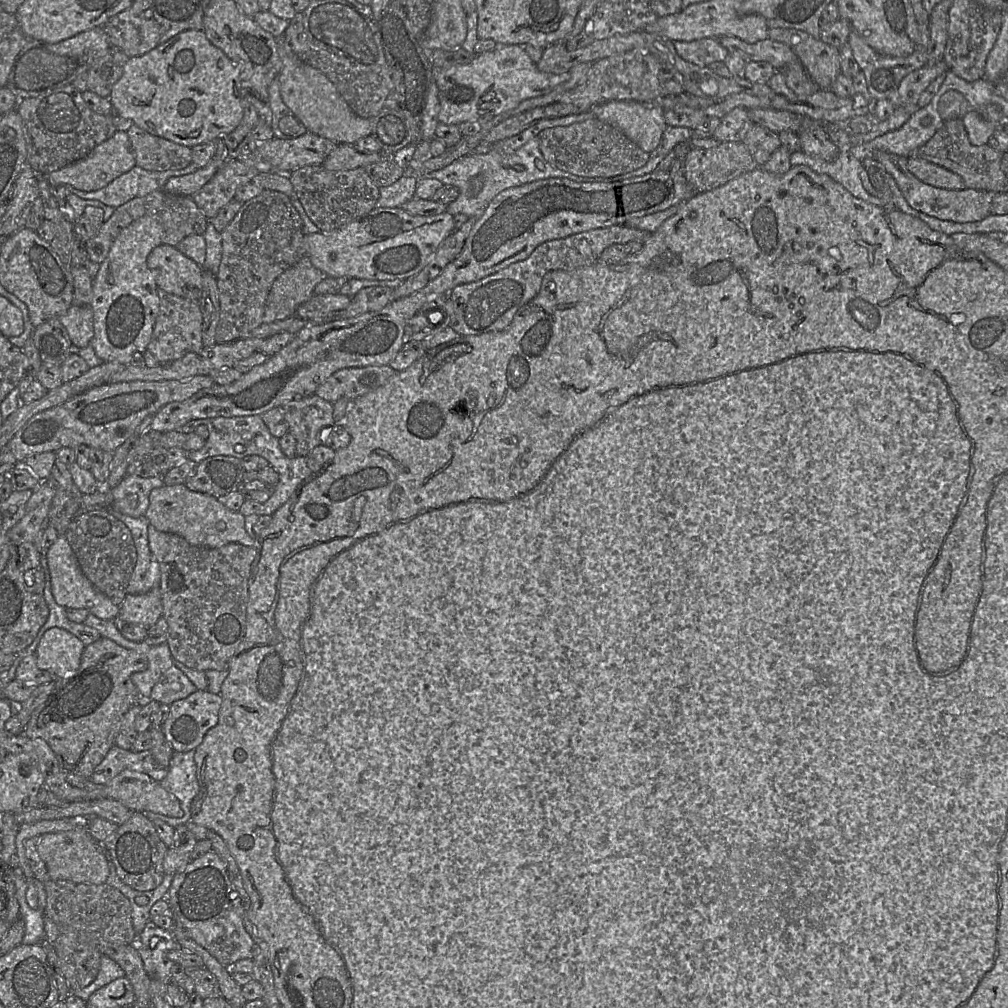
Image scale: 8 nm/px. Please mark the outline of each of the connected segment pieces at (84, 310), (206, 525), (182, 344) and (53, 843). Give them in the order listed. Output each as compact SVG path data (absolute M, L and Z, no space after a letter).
M72 305L67 312L59 317L74 346L87 347L93 336L93 311L90 306Z
M184 484L163 485L153 489L149 495L149 506L145 517L158 531L177 534L195 546L219 548L236 542L256 548L256 541L246 532L245 518L240 511L232 511L217 498L192 491Z
M157 286L159 313L157 315L151 339L147 345L149 351L160 364L170 363L182 358L189 352L198 352L203 348L203 318L199 302L170 294Z
M86 825L69 831L45 833L38 837L37 851L45 863L49 878L74 883L103 884L109 875L108 855L104 846L89 833Z

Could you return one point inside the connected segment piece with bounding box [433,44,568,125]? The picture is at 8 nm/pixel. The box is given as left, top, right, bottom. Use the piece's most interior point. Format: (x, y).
(496, 81)

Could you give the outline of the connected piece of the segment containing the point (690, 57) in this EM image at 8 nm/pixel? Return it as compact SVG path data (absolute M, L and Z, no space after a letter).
M702 38L691 42L675 41L673 45L680 57L699 67L724 62L729 54L717 38Z

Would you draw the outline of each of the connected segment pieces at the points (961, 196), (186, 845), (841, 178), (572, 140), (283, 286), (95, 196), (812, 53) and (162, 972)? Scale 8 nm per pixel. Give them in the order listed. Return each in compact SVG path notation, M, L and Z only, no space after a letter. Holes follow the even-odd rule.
M885 151L877 152L874 155L874 158L884 167L886 172L888 172L894 178L899 190L901 191L907 203L913 209L919 212L938 218L940 220L957 223L978 222L985 219L987 216L991 214L991 194L997 193L987 193L969 188L965 188L964 190L948 190L943 188L937 188L920 181L907 169L908 158L891 154Z
M186 824L178 825L175 831L175 845L168 847L163 862L163 868L167 874L175 874L187 866L192 860L192 852L198 841Z
M840 149L833 162L827 162L804 153L802 150L791 153L791 166L805 165L816 173L826 174L841 184L850 194L872 205L883 207L879 198L870 195L863 187L860 170L861 161L855 158L848 149Z
M597 118L568 126L548 128L537 136L544 159L551 166L576 176L612 178L643 167L649 159L649 153L642 150L619 129Z
M304 255L273 282L266 300L263 323L284 320L294 315L297 308L314 295L315 286L325 277Z
M193 162L183 169L166 171L148 171L134 166L128 172L118 176L108 185L96 191L85 192L71 185L65 186L68 186L68 193L71 192L82 199L98 200L117 208L133 198L143 197L152 191L163 189L168 179L172 177L193 173L198 168Z
M770 28L768 37L792 49L818 90L831 90L841 73L839 49L794 28Z
M150 920L146 923L140 935L136 935L131 945L139 953L149 977L167 984L173 982L171 981L170 971L174 962L167 958L167 954L169 951L181 947L174 940L170 930L162 929ZM152 936L158 936L160 941L154 948L149 948L149 940Z

